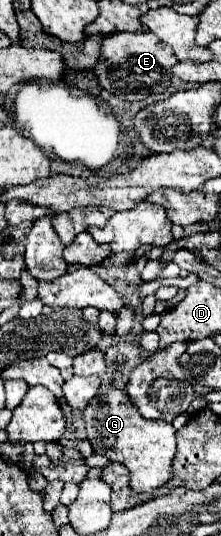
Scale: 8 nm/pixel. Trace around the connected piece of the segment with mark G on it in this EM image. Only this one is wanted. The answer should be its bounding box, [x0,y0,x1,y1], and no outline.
[83,387,175,493]

